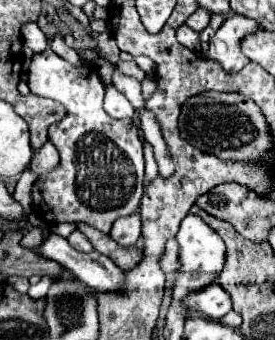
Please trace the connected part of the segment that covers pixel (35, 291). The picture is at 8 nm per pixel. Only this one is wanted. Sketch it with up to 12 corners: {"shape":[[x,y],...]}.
{"shape":[[43,276],[39,284],[29,288],[33,300],[45,298],[53,278]]}

